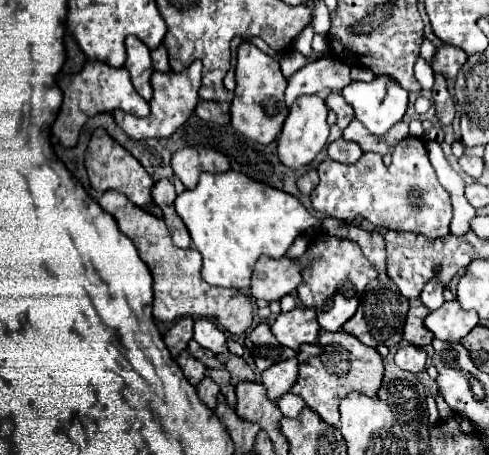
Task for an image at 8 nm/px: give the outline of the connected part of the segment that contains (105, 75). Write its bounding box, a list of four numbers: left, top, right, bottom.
[51,60,149,148]

